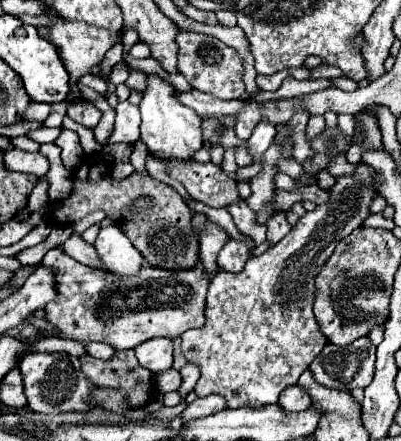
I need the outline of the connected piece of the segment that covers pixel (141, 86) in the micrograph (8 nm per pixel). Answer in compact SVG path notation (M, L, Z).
M133 69L131 77L127 79L127 87L129 89L137 89L137 91L145 91L145 73Z

